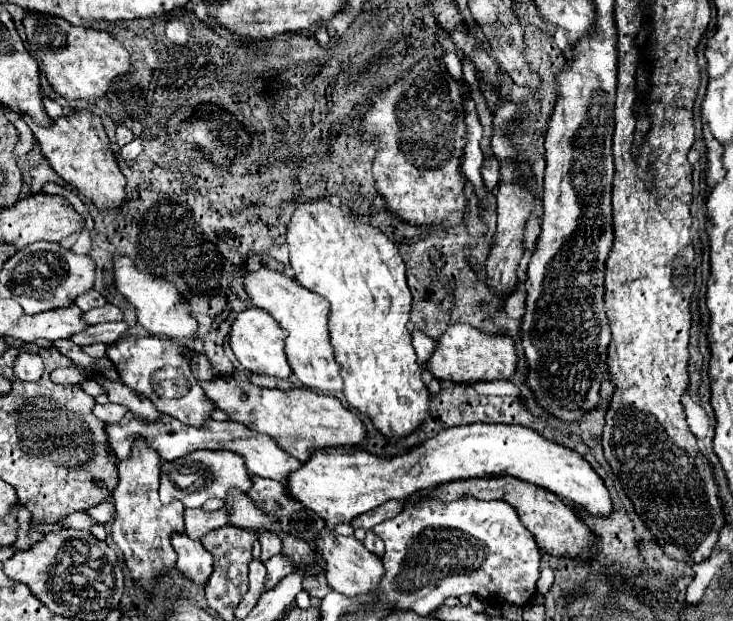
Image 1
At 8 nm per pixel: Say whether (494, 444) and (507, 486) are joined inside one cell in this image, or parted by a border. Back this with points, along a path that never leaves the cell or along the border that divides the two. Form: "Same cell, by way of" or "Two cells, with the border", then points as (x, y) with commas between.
Two cells, with the border (449, 483), (473, 478), (511, 475), (516, 477), (516, 479), (548, 489), (548, 491), (555, 493), (561, 499)

